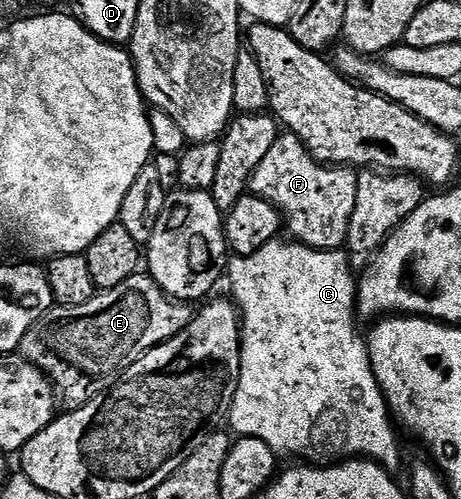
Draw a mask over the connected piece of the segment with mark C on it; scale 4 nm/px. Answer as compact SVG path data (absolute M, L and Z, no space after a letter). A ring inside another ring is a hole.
M293 239L281 240L268 241L262 249L246 257L234 256L227 265L227 281L229 277L229 285L233 288L231 297L239 310L241 319L241 370L233 402L229 405L227 420L230 427L228 428L237 437L261 439L278 455L290 453L291 456L297 457L293 459L300 459L302 462L318 467L336 465L350 459L368 459L376 461L385 469L396 471L401 465L401 449L397 446L397 433L393 430L394 422L391 420L389 403L381 393L369 362L366 338L357 330L357 321L359 322L359 314L356 310L357 281L349 258L344 252L335 249L312 249L309 245L302 245Z

